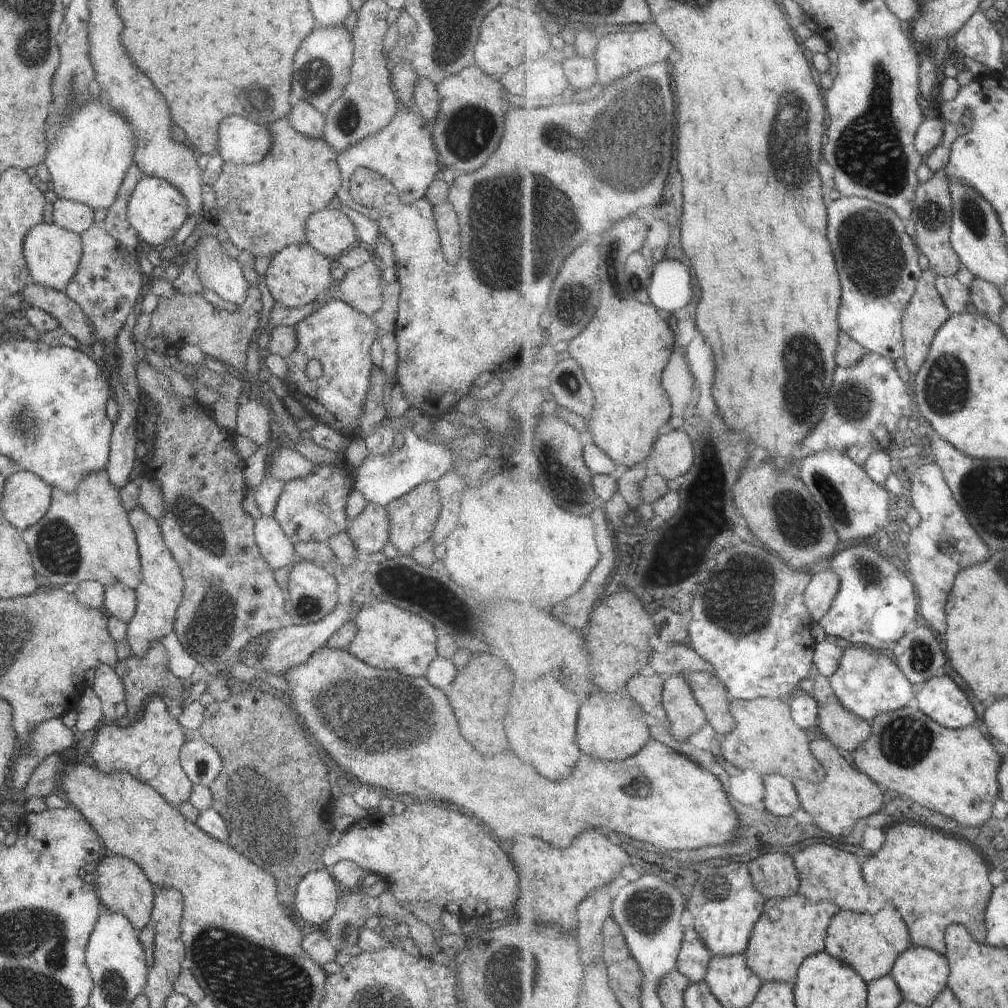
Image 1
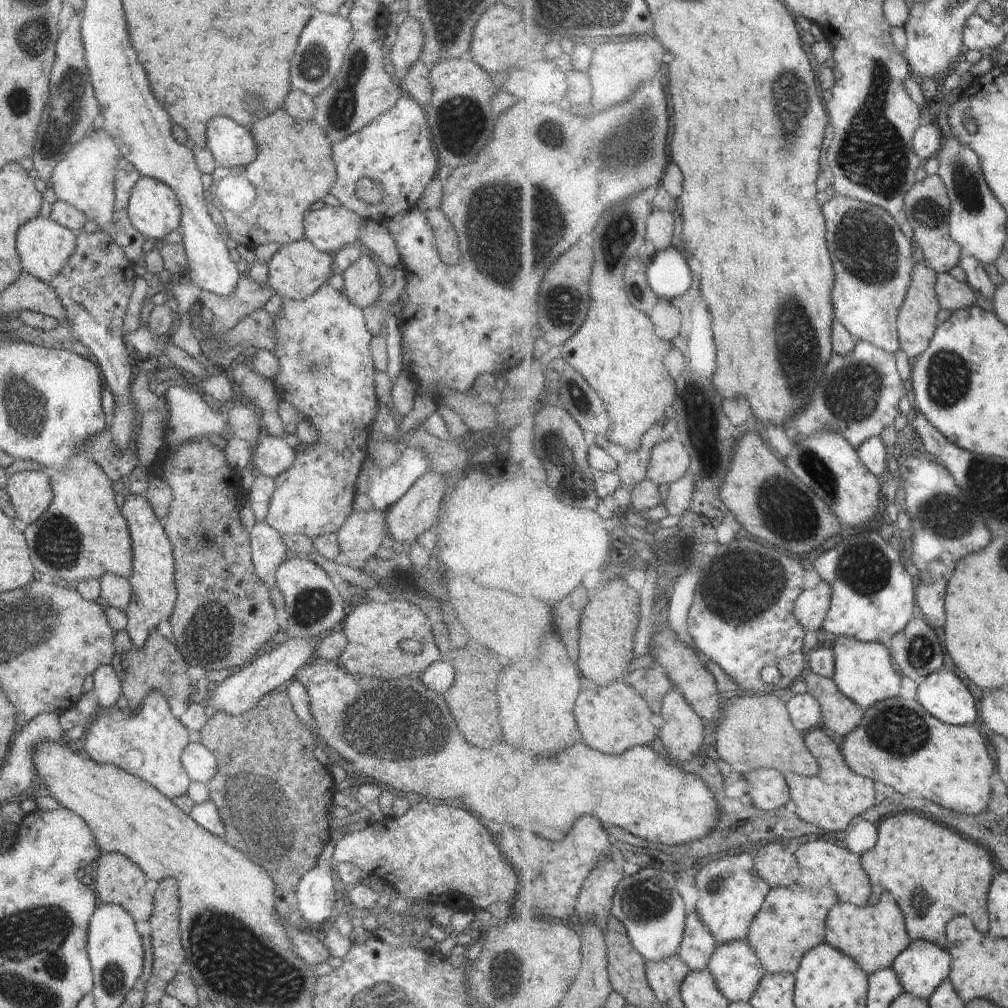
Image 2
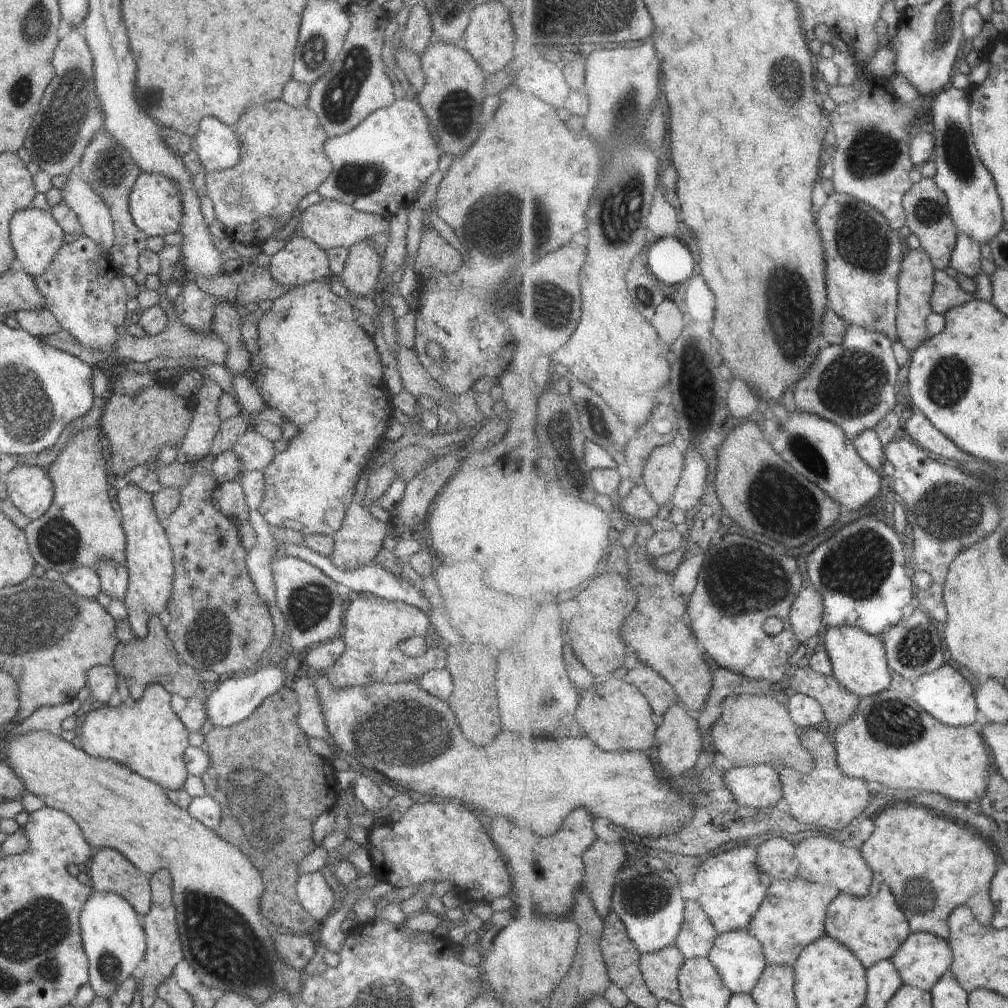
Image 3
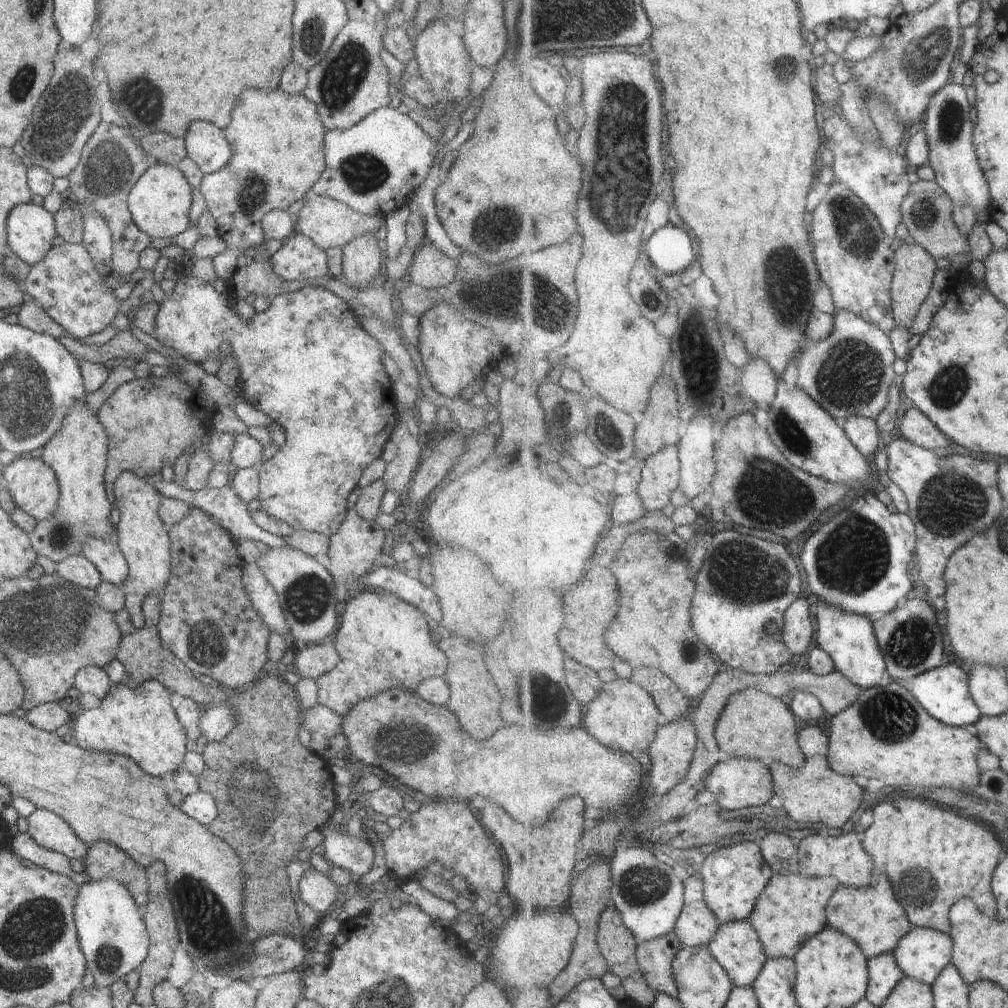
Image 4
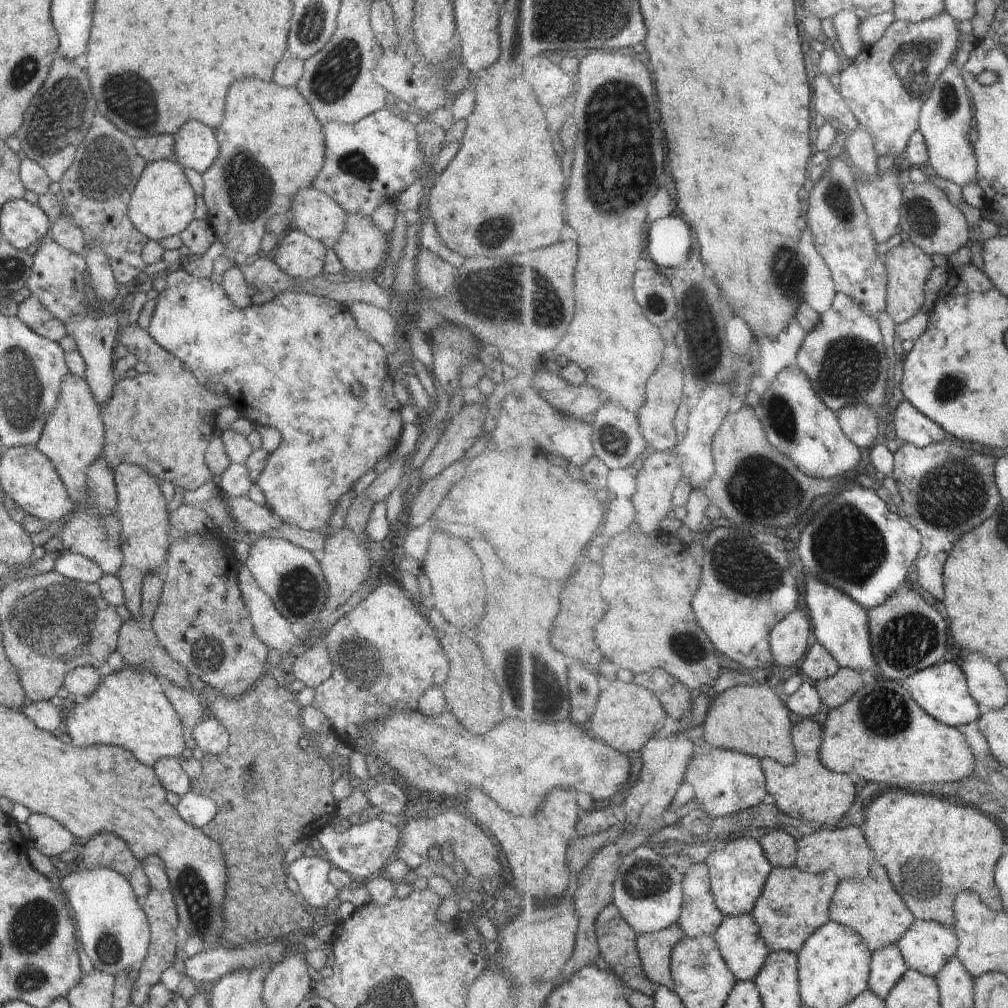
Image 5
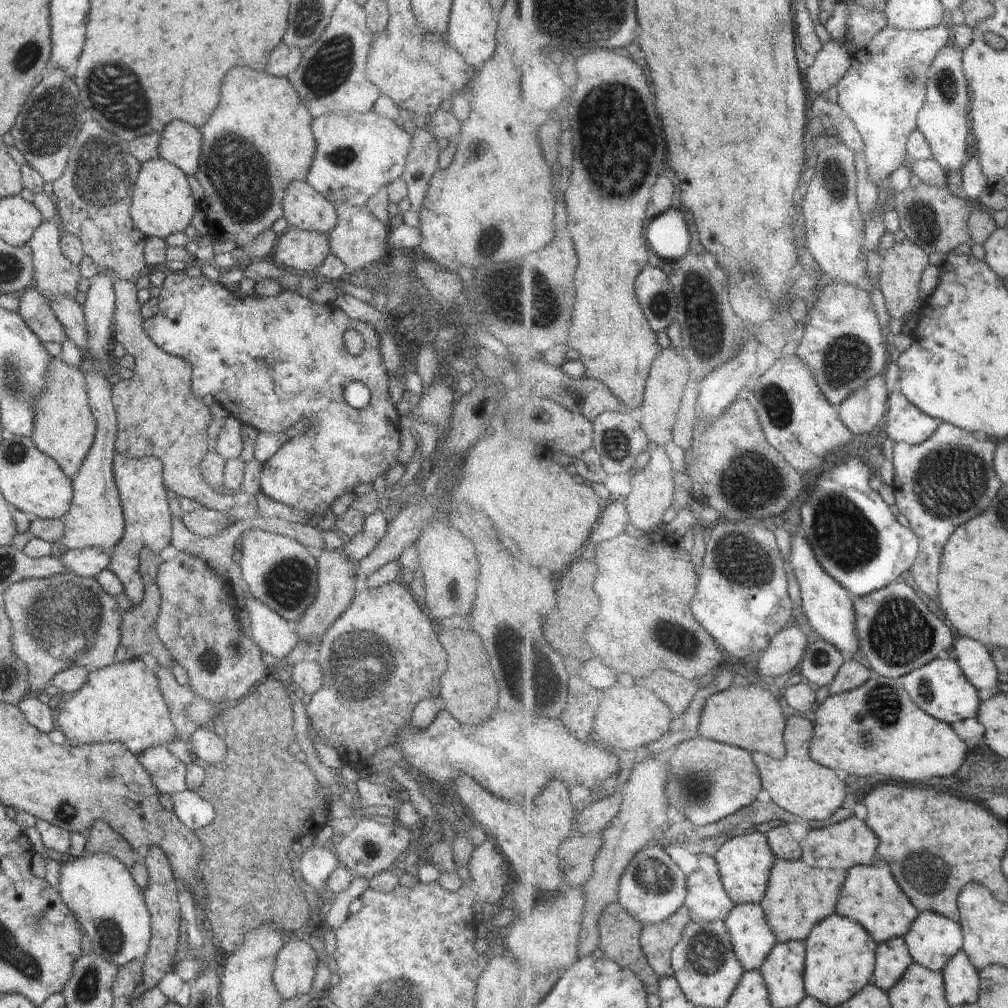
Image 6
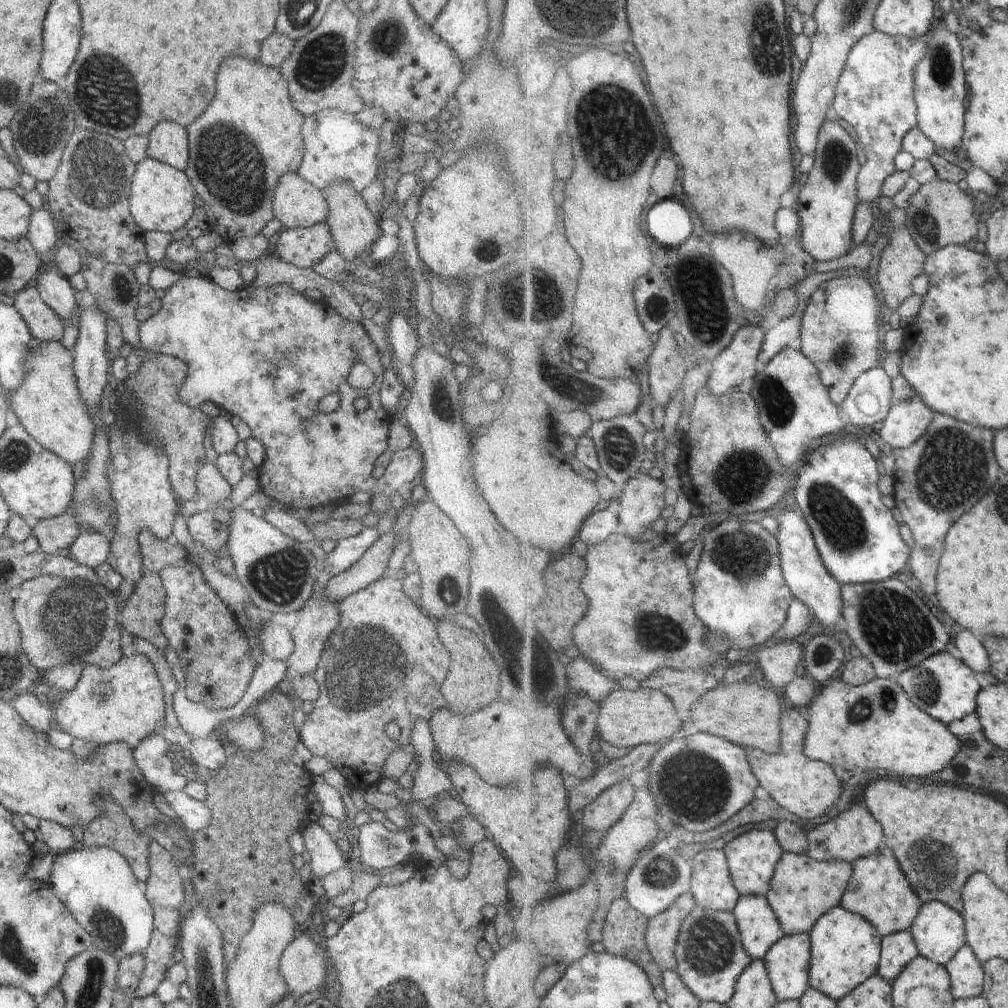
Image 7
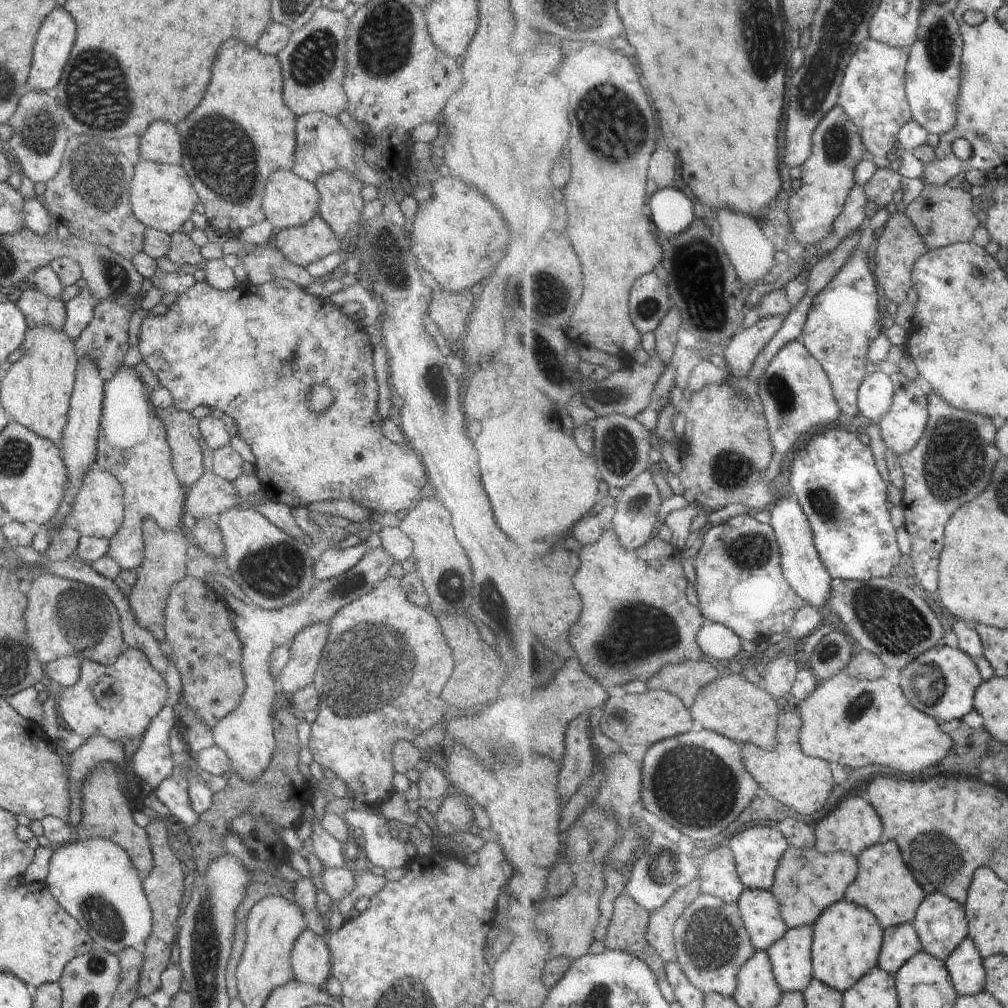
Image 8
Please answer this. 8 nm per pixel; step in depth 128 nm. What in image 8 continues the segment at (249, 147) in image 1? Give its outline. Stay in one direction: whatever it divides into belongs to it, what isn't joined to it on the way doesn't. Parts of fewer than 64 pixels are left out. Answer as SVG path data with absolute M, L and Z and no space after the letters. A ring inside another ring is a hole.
M154 121L140 137L140 161L178 164L183 160L182 141L176 125Z

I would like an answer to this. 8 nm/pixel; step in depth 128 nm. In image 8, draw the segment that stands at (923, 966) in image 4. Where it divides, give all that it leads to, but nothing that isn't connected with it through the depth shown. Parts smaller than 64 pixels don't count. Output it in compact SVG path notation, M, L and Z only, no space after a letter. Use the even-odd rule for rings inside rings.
M942 892L927 895L927 900L920 906L914 923L920 933L920 938L923 939L925 950L944 961L947 961L971 934L967 907Z

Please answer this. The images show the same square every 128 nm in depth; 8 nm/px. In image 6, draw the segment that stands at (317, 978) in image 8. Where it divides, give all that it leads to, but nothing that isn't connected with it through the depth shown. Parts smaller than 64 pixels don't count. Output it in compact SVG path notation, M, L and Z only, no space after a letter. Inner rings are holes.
M297 937L283 944L276 956L272 982L282 1001L293 1000L310 992L316 976L318 955Z

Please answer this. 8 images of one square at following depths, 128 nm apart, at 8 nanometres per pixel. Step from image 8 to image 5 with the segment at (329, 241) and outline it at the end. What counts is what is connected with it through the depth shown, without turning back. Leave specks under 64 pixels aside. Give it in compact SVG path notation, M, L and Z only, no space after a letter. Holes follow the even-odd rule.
M294 228L287 231L273 250L271 259L292 278L314 278L324 274L324 243Z

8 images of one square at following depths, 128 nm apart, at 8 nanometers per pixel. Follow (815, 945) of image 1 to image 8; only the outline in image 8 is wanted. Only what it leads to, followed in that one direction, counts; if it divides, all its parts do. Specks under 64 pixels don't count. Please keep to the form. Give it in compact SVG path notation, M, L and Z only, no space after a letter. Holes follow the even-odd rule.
M791 847L780 863L775 886L771 890L780 901L789 928L814 927L830 906L846 898L846 890L858 878L858 866L860 860L852 854L822 854L817 847Z

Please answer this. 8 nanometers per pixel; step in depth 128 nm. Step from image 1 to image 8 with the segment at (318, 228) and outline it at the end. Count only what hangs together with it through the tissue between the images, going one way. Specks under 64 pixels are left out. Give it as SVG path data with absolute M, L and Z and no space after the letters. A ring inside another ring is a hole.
M274 170L266 182L262 196L262 210L266 221L276 230L304 226L316 216L320 206L320 193L314 183L294 174L292 170Z

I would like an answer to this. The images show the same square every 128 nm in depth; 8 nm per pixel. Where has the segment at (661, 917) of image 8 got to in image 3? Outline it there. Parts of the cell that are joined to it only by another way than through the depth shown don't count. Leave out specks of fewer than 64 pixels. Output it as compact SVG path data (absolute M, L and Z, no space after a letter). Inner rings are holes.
M678 944L664 950L642 954L641 967L650 990L662 1000L679 1003L684 1007L680 988L680 972L687 962L686 955Z

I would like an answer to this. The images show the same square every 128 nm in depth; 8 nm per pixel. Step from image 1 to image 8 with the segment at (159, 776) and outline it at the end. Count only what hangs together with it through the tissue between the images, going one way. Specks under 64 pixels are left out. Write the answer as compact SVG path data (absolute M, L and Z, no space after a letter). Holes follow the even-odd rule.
M129 648L108 666L91 659L81 659L80 664L80 680L57 695L56 709L62 716L61 723L82 737L101 735L108 740L141 740L152 719L164 708L168 690L163 676L144 652ZM100 691L111 697L108 708L97 702Z

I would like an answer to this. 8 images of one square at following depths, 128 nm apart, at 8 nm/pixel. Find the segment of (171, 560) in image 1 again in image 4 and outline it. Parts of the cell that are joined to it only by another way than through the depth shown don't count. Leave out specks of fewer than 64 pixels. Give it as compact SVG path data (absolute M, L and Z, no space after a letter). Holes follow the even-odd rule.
M126 471L114 482L114 500L120 512L120 520L115 527L116 542L128 563L128 576L120 587L124 593L125 609L132 624L139 629L145 622L142 610L144 600L150 594L161 595L170 578L171 542L167 526L158 514L164 497L145 479Z

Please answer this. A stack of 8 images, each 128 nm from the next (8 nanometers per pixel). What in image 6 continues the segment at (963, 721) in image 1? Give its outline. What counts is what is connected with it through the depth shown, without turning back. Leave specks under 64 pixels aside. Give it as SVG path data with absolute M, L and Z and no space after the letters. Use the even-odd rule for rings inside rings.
M943 657L911 672L902 678L908 692L918 706L923 707L928 714L939 718L948 724L956 724L968 718L977 718L983 705L979 690L968 678L963 666L956 659Z

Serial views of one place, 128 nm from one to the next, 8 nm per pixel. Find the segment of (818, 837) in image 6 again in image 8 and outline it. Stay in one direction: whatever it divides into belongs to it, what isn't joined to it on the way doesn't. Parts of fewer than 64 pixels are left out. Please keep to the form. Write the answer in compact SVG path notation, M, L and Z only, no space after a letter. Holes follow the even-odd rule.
M848 793L835 810L817 824L816 828L818 838L816 847L822 854L852 852L859 857L871 846L885 840L884 824L882 824L879 811L862 796L851 793Z

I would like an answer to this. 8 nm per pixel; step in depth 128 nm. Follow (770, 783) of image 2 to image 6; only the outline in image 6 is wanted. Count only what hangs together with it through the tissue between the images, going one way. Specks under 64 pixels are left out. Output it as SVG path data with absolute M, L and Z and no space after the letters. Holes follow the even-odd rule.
M696 738L682 744L672 758L672 776L668 782L670 806L688 812L692 820L696 816L698 826L705 827L754 804L764 788L762 778L760 768L748 750Z

